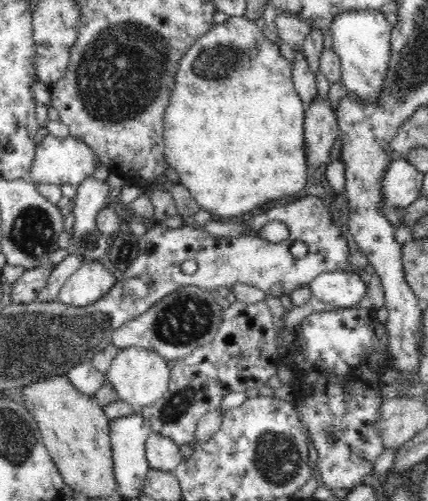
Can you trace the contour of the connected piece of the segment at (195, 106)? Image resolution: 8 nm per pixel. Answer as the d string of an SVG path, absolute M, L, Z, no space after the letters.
M231 16L223 24L214 24L213 27L201 36L191 47L188 53L181 59L177 71L177 87L173 89L169 107L164 115L164 142L165 157L169 166L171 166L180 177L182 184L191 192L196 199L200 209L205 209L213 215L214 218L221 220L231 220L238 216L253 211L255 207L285 197L299 193L305 183L307 183L307 154L305 154L305 129L304 120L306 115L305 105L299 92L295 89L292 80L292 67L290 62L281 54L281 49L265 36L265 32L257 23L248 18Z

